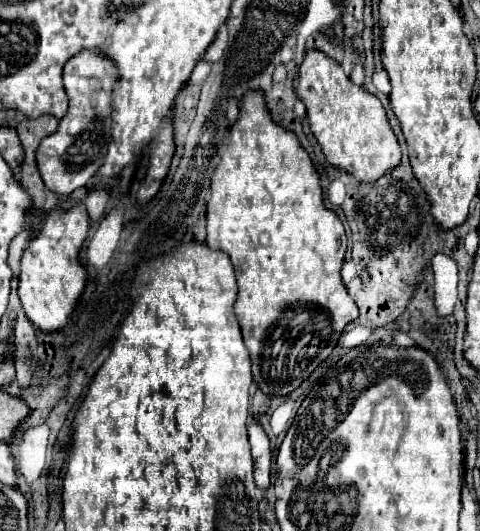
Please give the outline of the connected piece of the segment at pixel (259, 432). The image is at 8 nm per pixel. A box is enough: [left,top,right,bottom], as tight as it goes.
[248,421,270,493]

